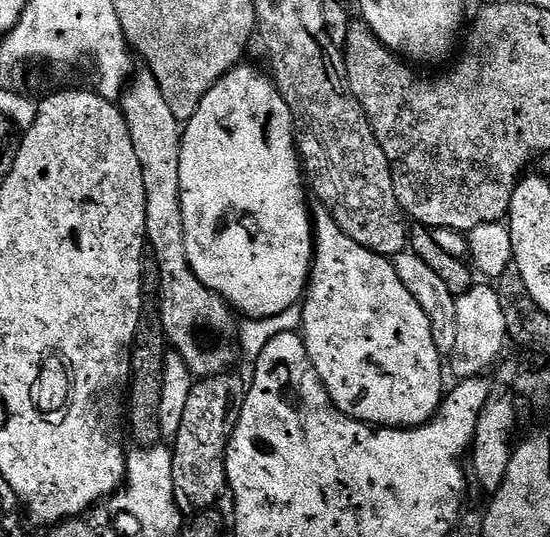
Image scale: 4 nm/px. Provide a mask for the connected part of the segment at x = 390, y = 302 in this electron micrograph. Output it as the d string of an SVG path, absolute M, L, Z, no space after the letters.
M318 205L313 208L312 226L314 228L314 262L310 265L310 278L306 285L304 298L300 303L302 308L300 334L306 343L308 357L312 361L312 365L316 369L320 381L326 387L326 392L330 394L330 400L349 419L357 419L360 423L369 423L375 429L384 427L413 429L429 423L438 414L438 409L444 398L444 387L442 391L444 357L436 349L436 341L432 341L432 325L428 321L424 309L420 309L416 297L412 297L412 293L408 293L408 289L404 289L404 281L400 281L400 277L396 277L393 262L387 256L377 255L360 245L356 245L356 241L352 241L352 237L348 237L348 233L344 233L344 229L340 229L340 225L336 225L336 221L325 207Z

